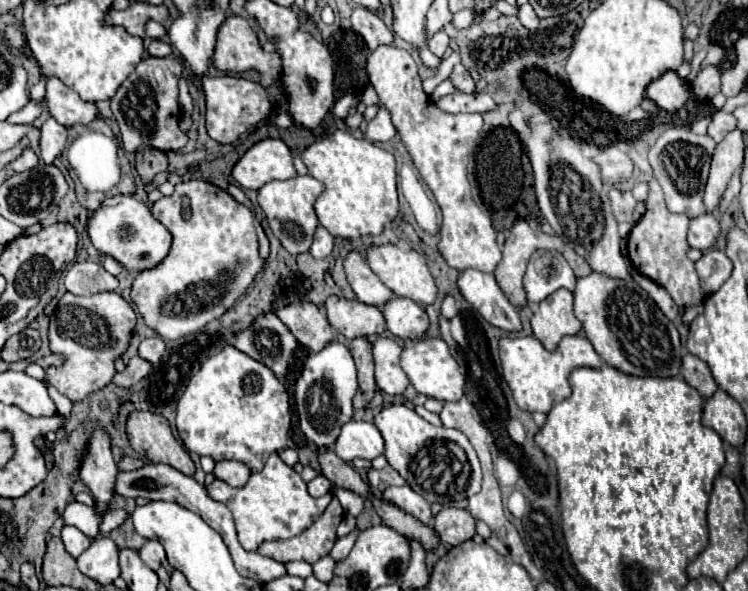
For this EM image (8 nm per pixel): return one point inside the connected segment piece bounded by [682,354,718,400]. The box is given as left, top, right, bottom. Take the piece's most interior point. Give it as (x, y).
(695, 372)

